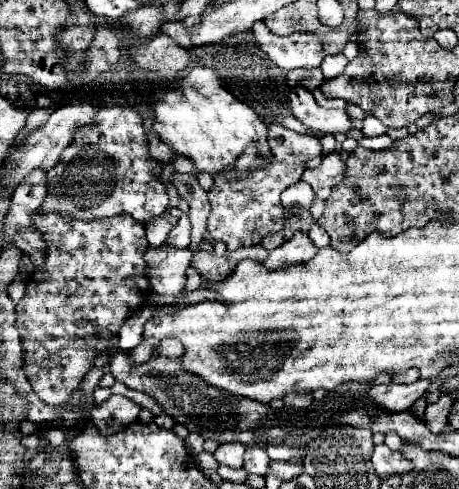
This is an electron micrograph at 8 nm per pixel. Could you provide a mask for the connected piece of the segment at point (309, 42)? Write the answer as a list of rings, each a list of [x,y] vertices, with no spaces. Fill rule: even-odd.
[[[255,22],[251,26],[253,44],[265,52],[275,66],[281,70],[293,68],[317,68],[321,66],[325,54],[311,34],[291,34],[291,36],[275,36],[267,30],[263,22]]]

